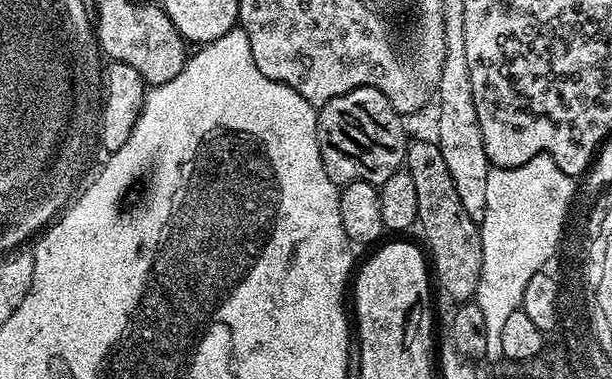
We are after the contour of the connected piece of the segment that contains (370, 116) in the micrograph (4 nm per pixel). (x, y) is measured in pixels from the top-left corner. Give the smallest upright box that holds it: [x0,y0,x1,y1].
[318,87,409,187]

